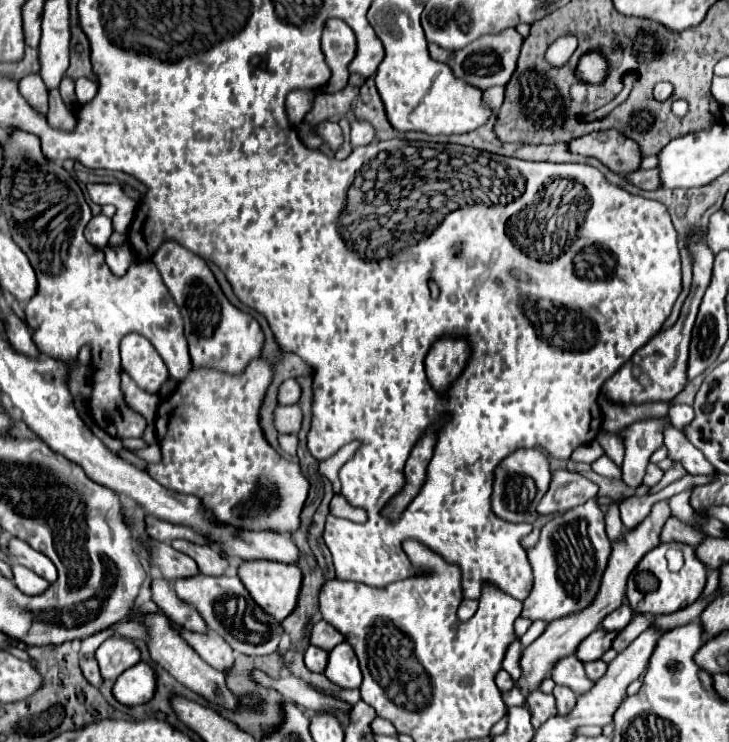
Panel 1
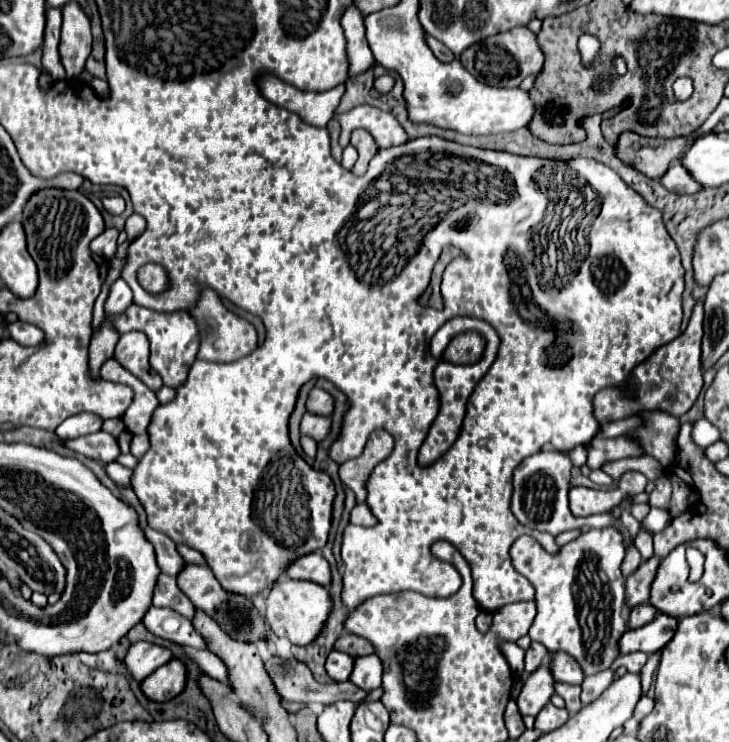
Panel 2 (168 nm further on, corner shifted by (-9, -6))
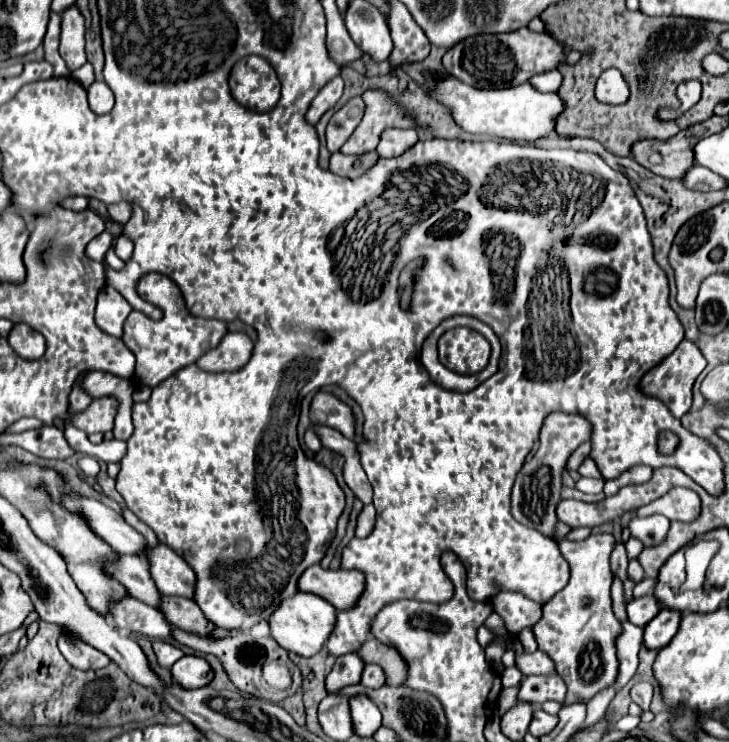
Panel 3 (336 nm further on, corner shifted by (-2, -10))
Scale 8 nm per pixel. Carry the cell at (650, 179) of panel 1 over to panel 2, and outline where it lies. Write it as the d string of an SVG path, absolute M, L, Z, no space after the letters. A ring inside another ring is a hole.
M672 164L666 174L660 178L664 188L670 188L670 192L678 194L694 194L700 190L700 184L696 184L690 174L682 168L682 164Z

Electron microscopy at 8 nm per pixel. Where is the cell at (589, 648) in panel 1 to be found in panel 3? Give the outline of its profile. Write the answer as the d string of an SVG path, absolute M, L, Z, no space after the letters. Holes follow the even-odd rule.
M663 608L647 626L645 626L645 646L653 650L665 648L677 634L681 622L681 612L671 612L671 608Z

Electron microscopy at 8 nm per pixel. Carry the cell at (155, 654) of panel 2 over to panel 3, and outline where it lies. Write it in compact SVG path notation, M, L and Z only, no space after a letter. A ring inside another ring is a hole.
M155 640L153 650L155 650L161 666L173 666L179 658L185 656L183 650L179 650L177 646L173 646L171 642L165 642L165 640Z

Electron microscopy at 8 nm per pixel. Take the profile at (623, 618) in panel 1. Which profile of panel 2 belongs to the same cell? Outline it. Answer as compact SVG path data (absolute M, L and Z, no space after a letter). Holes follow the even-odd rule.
M640 604L638 608L634 608L628 616L628 628L634 630L634 628L642 628L644 624L648 624L652 618L654 618L656 610L650 606L650 604Z

